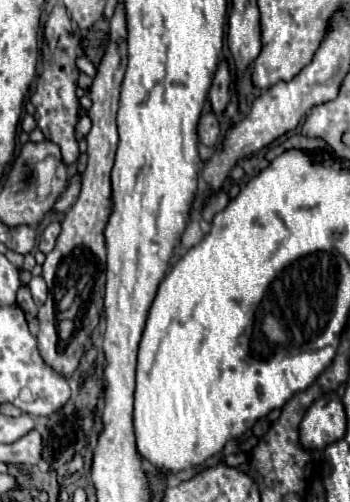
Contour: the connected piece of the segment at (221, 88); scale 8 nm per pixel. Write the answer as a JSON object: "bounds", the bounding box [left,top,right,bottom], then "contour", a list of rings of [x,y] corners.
{"bounds":[210,60,230,114],"contour":[[[222,60],[218,70],[216,70],[216,76],[214,76],[214,82],[210,86],[210,104],[212,104],[212,110],[216,114],[222,114],[226,104],[230,100],[230,70],[228,70],[228,62]]]}

